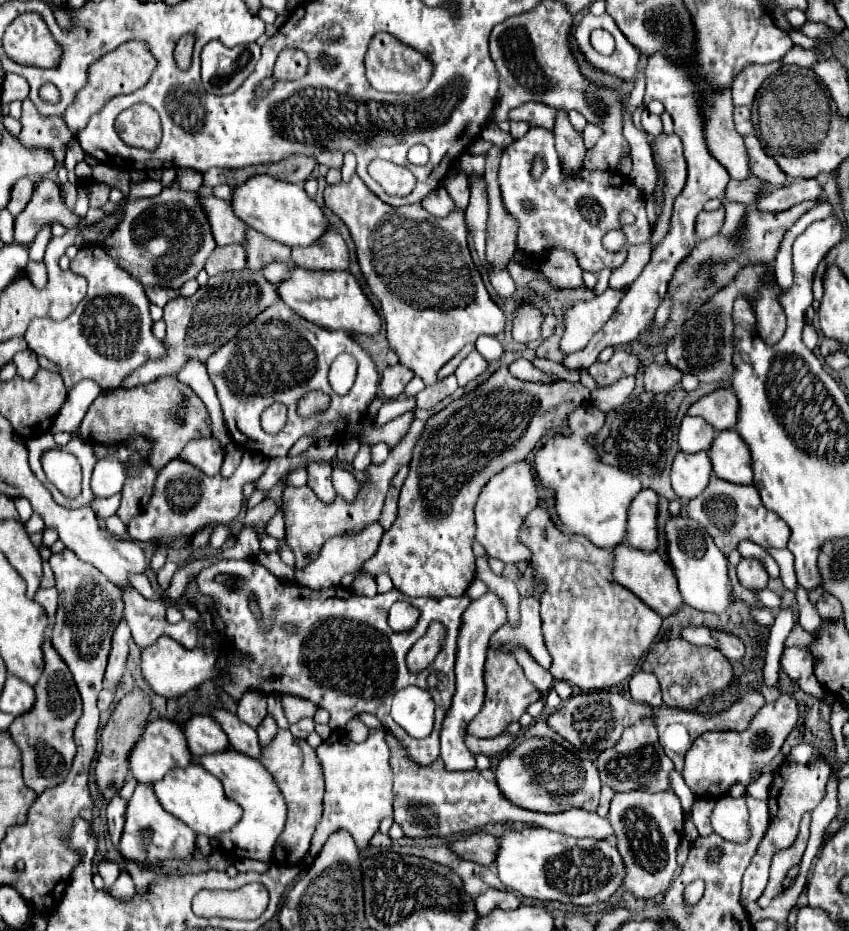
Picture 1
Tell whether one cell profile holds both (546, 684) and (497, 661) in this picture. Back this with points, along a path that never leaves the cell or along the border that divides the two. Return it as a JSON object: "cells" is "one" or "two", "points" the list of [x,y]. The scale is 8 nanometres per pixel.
{"cells":"two","points":[[513,652],[514,658],[522,667],[526,678],[540,691],[542,698]]}

